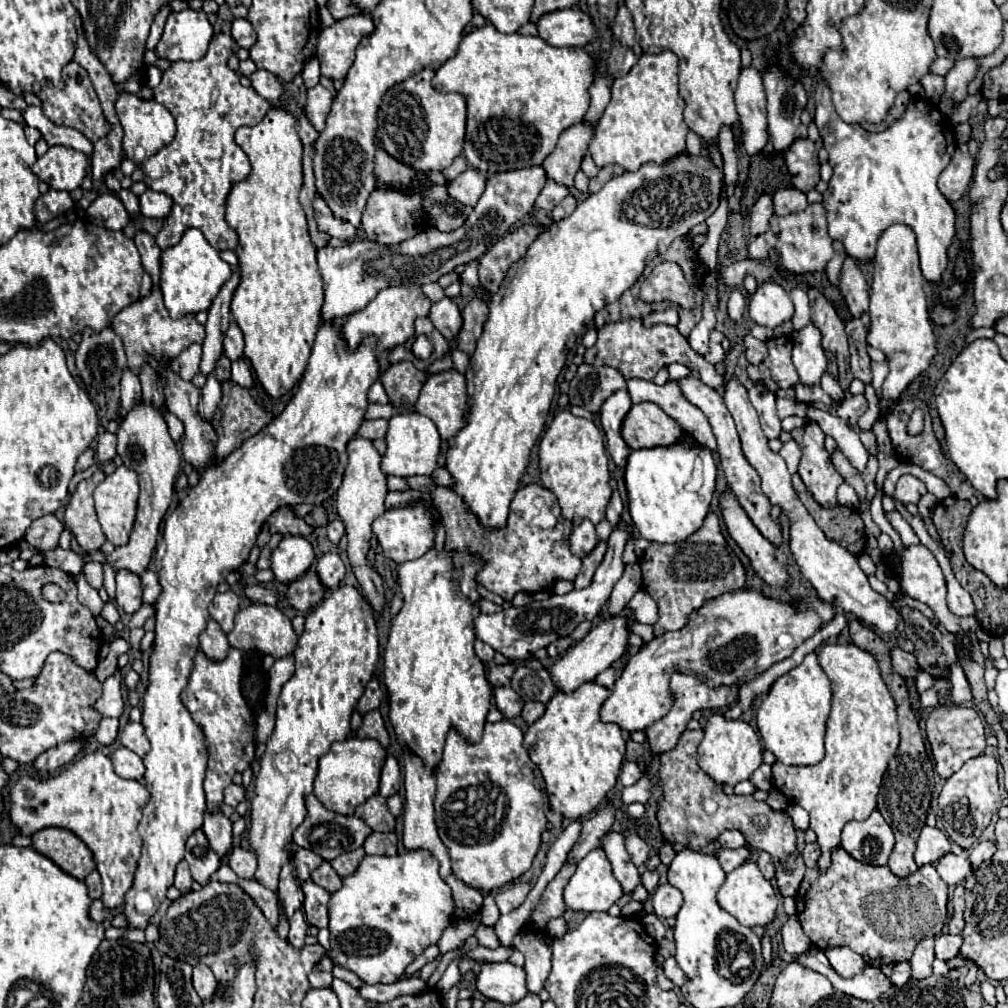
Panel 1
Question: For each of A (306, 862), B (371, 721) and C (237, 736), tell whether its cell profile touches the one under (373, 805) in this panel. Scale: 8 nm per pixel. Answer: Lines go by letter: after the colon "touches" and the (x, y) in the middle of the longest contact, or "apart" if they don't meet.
A: apart
B: apart
C: apart

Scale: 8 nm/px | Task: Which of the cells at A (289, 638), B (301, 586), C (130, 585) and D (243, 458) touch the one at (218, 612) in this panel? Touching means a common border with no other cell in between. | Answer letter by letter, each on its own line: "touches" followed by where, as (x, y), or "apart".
A: touches (234, 618)
B: apart
C: apart
D: touches (209, 604)

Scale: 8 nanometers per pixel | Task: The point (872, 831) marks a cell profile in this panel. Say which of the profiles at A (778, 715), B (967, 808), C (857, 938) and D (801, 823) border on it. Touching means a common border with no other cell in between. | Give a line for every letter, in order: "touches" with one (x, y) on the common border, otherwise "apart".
A: apart
B: apart
C: touches (860, 861)
D: apart

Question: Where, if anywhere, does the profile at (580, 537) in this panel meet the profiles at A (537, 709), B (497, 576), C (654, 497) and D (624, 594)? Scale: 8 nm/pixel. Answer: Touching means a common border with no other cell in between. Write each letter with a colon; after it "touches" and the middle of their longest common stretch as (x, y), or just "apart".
A: apart
B: touches (569, 546)
C: apart
D: apart

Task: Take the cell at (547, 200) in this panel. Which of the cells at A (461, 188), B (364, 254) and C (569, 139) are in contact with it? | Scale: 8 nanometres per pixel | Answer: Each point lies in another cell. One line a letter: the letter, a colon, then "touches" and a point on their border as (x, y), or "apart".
A: apart
B: touches (539, 193)
C: touches (559, 182)

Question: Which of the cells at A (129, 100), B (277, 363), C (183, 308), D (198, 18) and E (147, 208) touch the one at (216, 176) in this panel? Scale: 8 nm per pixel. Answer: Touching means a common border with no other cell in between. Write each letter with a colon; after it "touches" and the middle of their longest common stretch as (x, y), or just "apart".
A: touches (175, 126)
B: touches (244, 177)
C: touches (201, 233)
D: touches (199, 58)
E: touches (167, 195)

